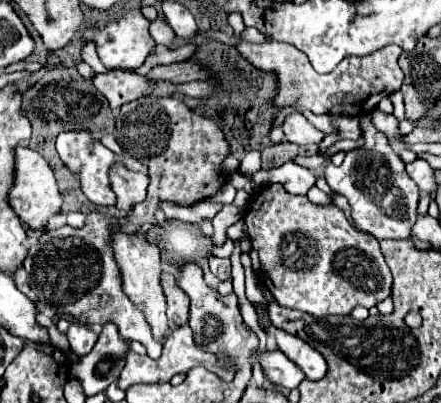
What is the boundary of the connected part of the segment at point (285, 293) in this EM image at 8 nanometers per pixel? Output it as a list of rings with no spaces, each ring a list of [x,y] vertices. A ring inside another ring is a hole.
[[[276,183],[252,199],[250,211],[244,215],[244,219],[252,241],[252,269],[282,307],[306,311],[314,317],[348,315],[356,305],[370,309],[372,305],[390,297],[392,273],[384,261],[378,239],[354,229],[342,209],[336,205],[314,205],[308,201],[308,197],[292,195],[280,183]]]

